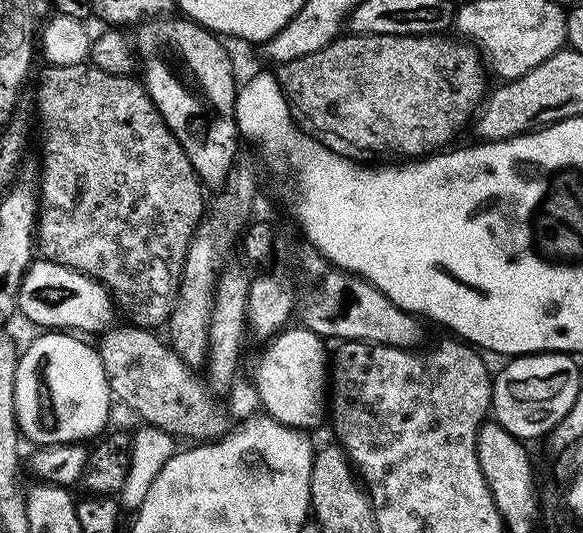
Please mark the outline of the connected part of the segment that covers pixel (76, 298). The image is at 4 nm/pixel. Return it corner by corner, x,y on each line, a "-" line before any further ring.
43,257
33,258
22,277
22,285
16,290
19,314
25,315
40,329
55,329
60,333
103,333
113,326
112,318
118,315
111,295
96,279

